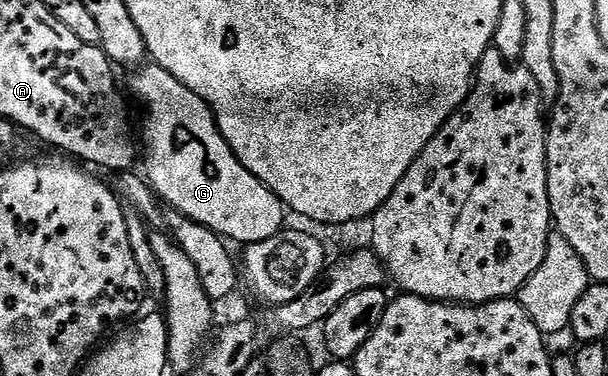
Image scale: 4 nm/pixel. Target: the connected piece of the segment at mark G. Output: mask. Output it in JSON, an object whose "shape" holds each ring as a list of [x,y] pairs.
{"shape":[[[147,63],[138,70],[131,85],[147,104],[147,173],[146,180],[156,194],[176,213],[193,219],[219,234],[228,242],[240,241],[246,247],[277,235],[284,228],[283,201],[257,175],[253,175],[237,159],[229,143],[221,135],[211,109],[185,83],[173,79],[160,65]]]}

